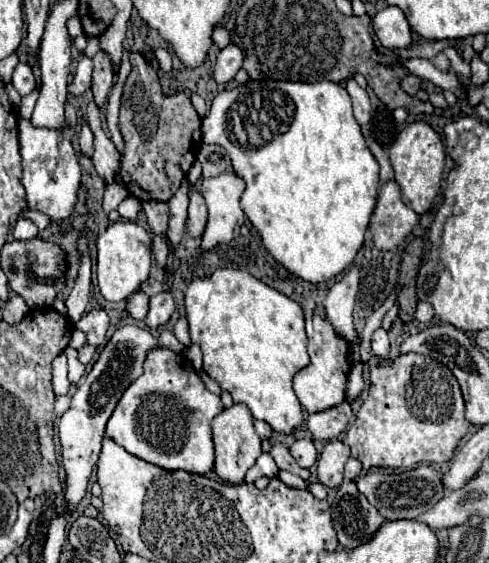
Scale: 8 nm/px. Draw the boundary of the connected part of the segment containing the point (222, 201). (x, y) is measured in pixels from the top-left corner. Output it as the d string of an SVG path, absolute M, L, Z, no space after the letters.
M226 171L214 179L204 179L200 187L208 205L208 225L202 237L202 249L212 249L218 243L232 241L244 225L240 197L244 179L236 171Z

